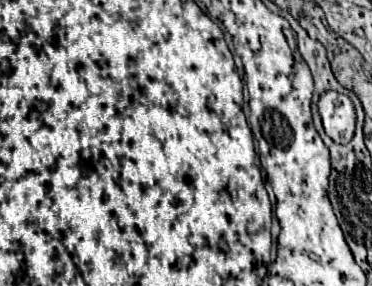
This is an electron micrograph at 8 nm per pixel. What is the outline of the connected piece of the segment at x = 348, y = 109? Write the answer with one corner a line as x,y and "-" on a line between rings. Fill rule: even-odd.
334,90
322,94
318,110
324,122
324,130
334,142
346,144
352,140
356,128
356,110
346,94

